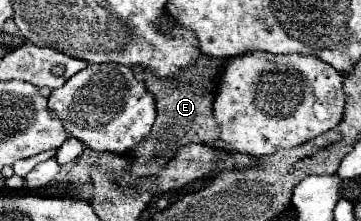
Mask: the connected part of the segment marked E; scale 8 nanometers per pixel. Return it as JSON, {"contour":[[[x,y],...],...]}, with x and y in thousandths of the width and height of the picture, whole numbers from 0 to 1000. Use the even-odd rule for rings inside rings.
{"contour":[[[568,249],[535,294],[535,312],[518,312],[512,330],[501,330],[496,385],[479,385],[474,367],[446,367],[413,330],[396,330],[396,376],[435,466],[435,538],[418,602],[380,656],[380,674],[363,674],[346,692],[346,710],[363,729],[357,783],[368,801],[435,792],[452,765],[452,747],[468,738],[479,692],[490,692],[507,656],[590,647],[607,629],[607,584],[601,584],[601,557],[590,548],[584,484],[590,484],[596,412],[623,294],[629,294],[629,267],[601,267],[601,258],[590,267]]]}

